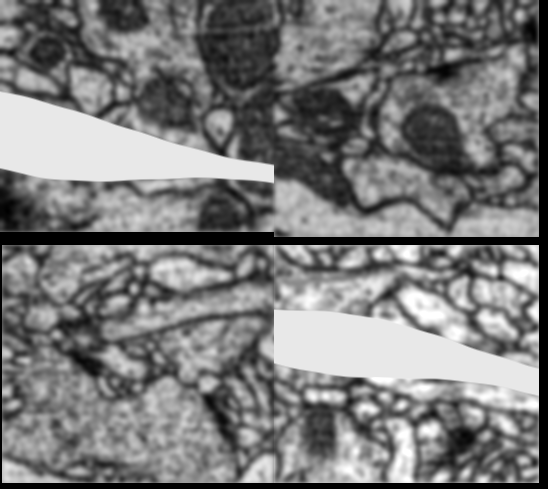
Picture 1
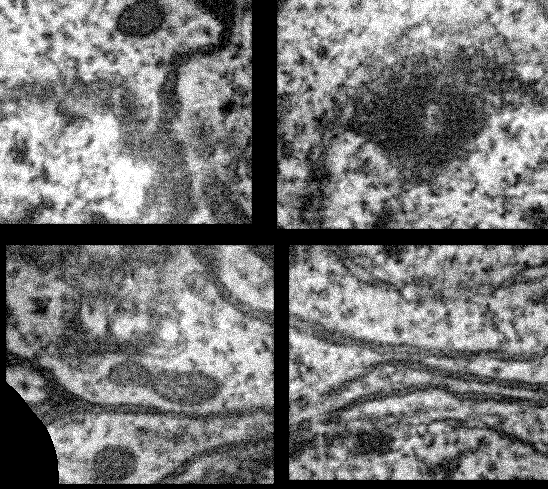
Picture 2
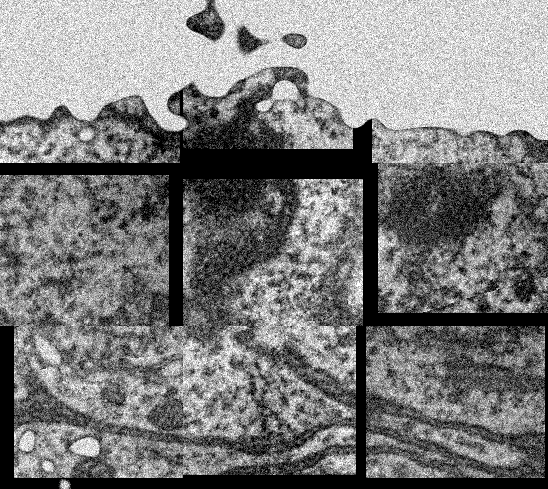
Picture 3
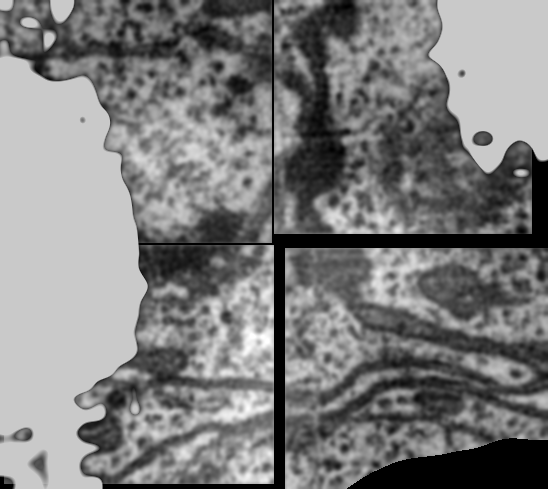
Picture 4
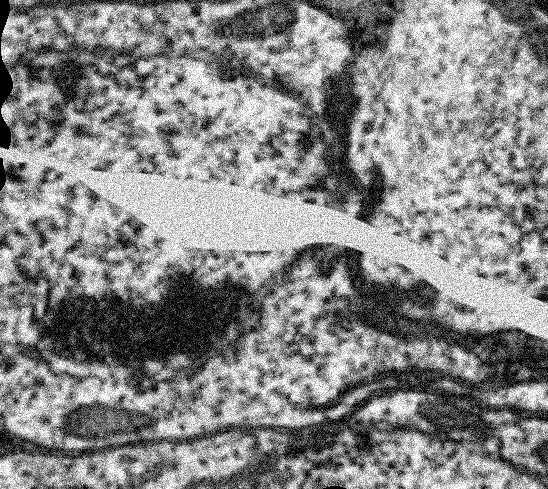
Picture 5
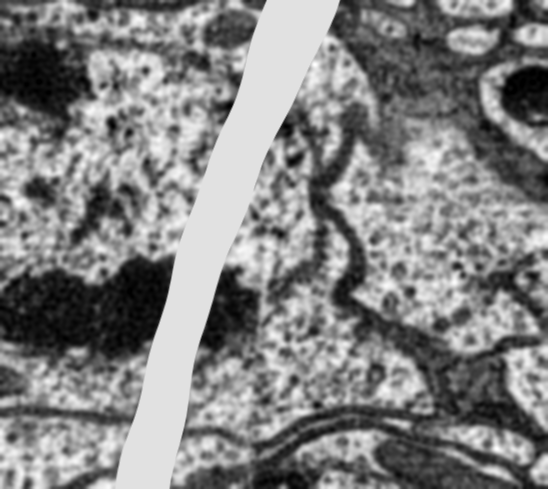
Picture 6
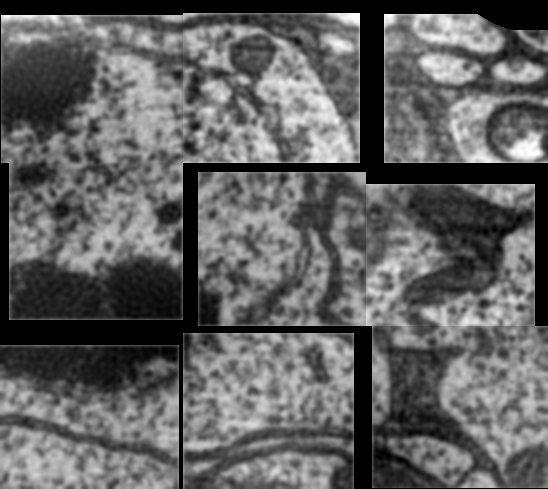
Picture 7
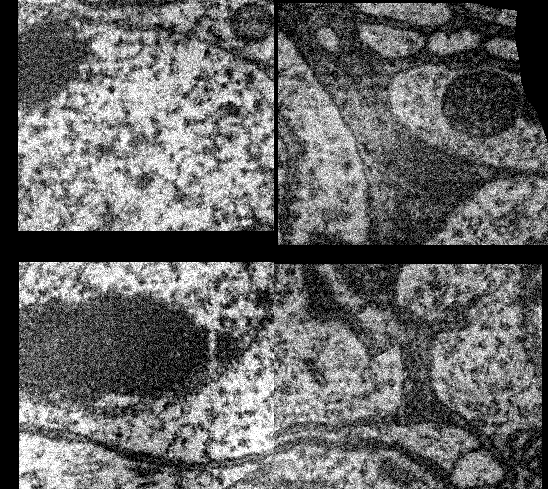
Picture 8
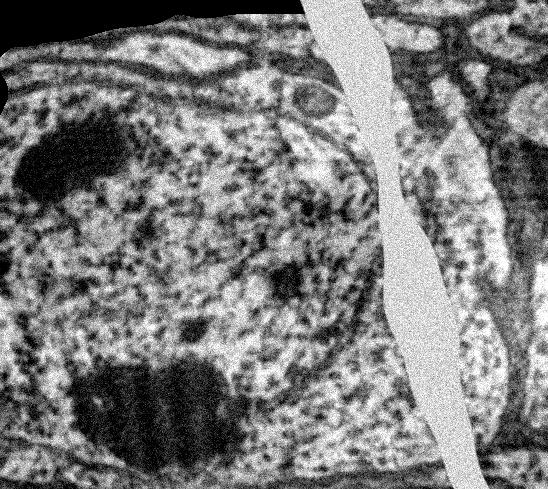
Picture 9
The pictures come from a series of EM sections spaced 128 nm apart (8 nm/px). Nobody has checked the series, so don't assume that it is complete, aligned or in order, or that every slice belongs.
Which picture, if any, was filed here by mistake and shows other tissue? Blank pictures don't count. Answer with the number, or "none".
1

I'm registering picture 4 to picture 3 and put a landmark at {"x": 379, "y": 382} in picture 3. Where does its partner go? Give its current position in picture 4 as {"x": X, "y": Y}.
{"x": 406, "y": 317}

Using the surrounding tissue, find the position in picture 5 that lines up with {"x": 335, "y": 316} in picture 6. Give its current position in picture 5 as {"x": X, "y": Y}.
{"x": 367, "y": 277}

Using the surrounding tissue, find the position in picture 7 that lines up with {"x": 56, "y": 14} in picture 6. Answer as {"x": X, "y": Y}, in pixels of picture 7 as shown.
{"x": 63, "y": 25}

